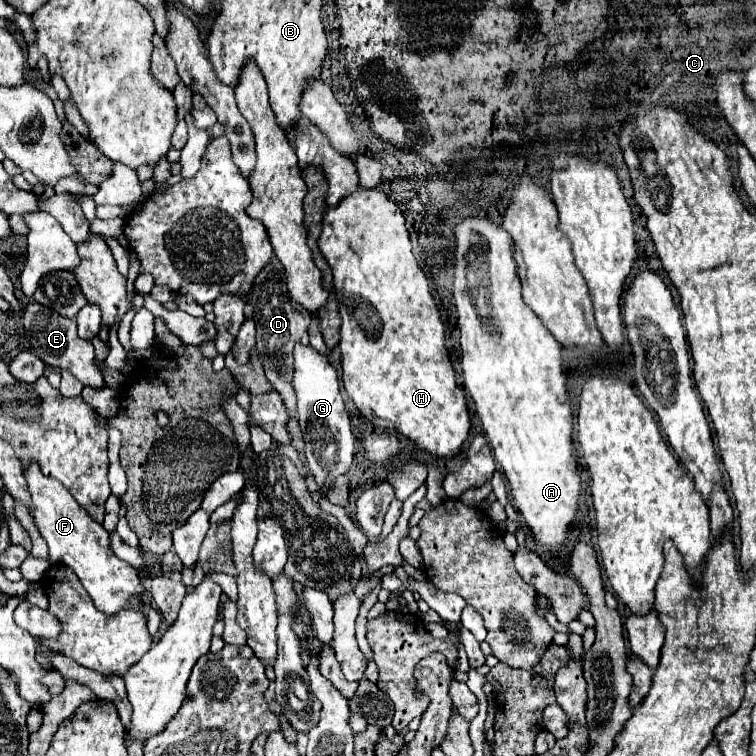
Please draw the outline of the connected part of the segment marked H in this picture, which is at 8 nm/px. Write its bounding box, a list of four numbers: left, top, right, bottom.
[319,189,471,459]

